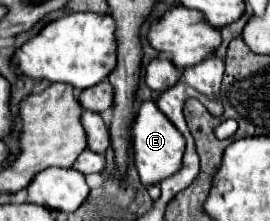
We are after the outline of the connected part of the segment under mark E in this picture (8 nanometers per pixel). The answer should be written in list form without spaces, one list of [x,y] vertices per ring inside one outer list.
[[[146,101],[140,105],[132,125],[132,147],[134,147],[134,165],[138,169],[140,181],[144,187],[150,187],[178,173],[178,169],[182,167],[186,141],[182,133],[164,117],[164,113],[160,113],[160,109],[152,101]]]

